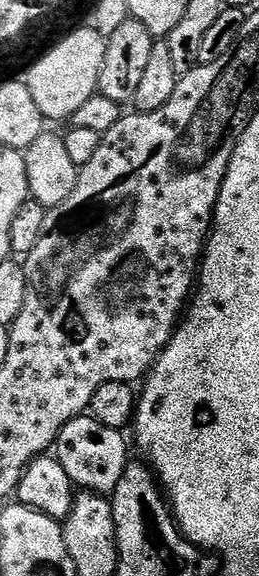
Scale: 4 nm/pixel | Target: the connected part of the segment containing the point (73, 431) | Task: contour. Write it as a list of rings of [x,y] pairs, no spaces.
[[[85,413],[60,430],[56,438],[54,457],[60,462],[62,469],[66,469],[66,477],[70,477],[77,488],[108,497],[116,490],[118,481],[122,481],[122,473],[130,462],[128,443],[124,436],[123,430],[110,429],[92,418],[91,414]]]

